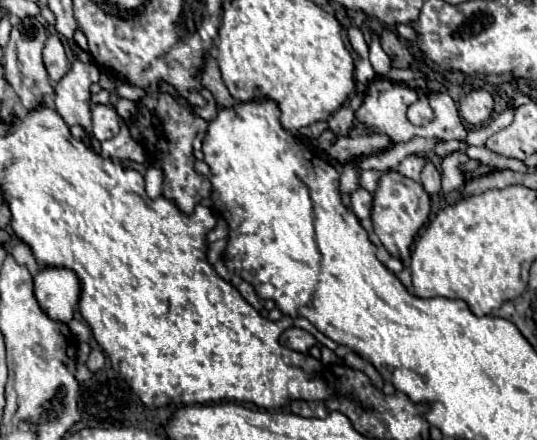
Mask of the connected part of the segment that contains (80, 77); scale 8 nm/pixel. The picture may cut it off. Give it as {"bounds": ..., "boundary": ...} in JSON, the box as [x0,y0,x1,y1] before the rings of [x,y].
{"bounds":[54,62,92,134],"boundary":[[[74,62],[68,74],[54,86],[56,112],[66,124],[82,124],[88,134],[92,130],[90,116],[90,76],[88,66]]]}

